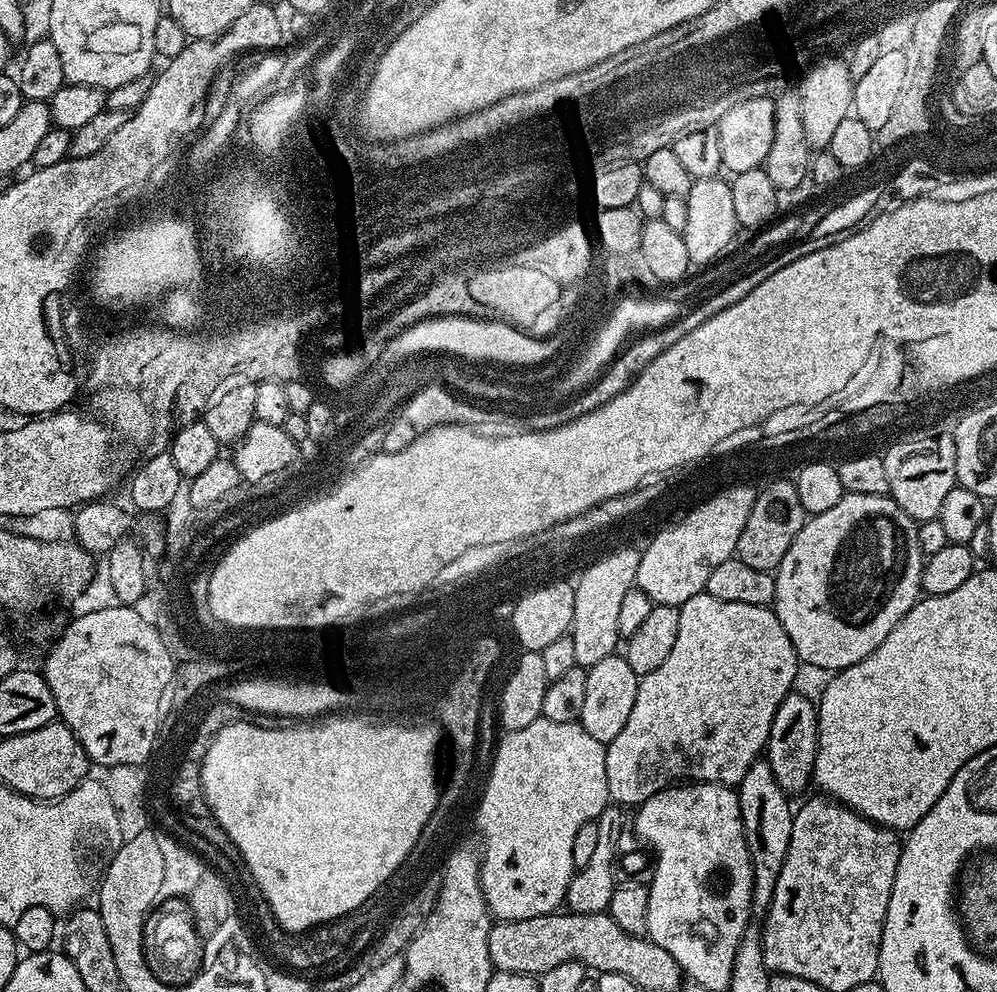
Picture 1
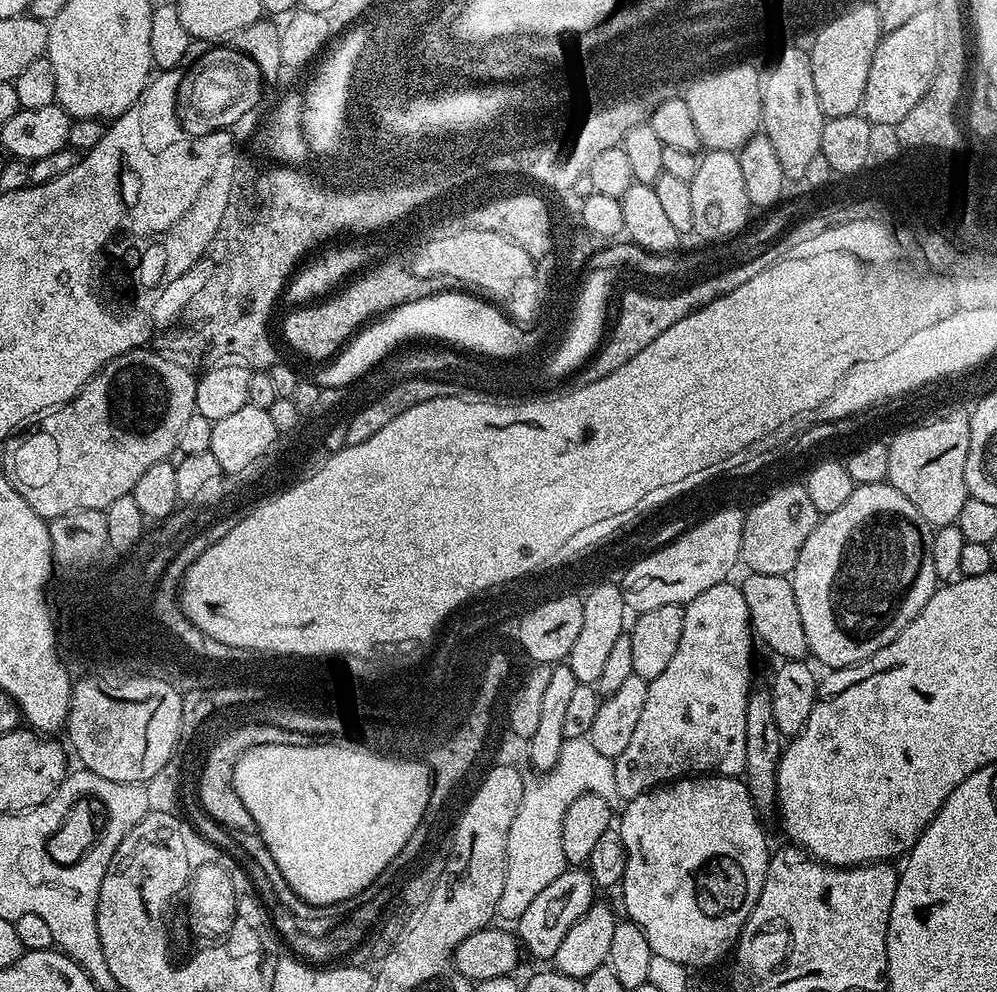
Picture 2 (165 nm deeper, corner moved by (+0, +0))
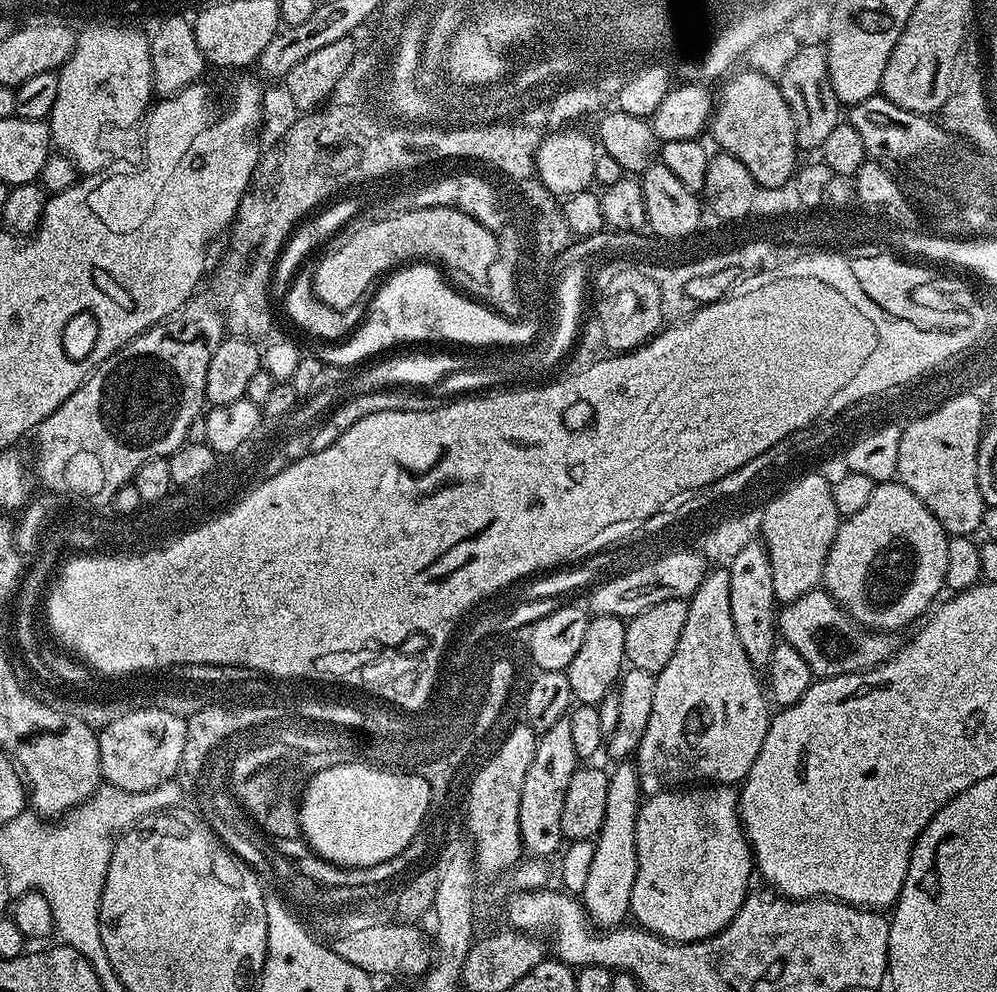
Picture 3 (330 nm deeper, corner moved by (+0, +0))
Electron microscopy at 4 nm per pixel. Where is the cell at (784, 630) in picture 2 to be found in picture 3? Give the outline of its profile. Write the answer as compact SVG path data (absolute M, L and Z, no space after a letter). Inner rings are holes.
M813 590L802 594L796 600L787 601L778 612L778 636L781 641L788 643L802 654L803 661L806 662L813 677L816 678L865 672L868 668L873 668L889 660L896 653L898 647L897 633L874 632L861 628L859 624L849 619L844 609L839 607L824 590Z

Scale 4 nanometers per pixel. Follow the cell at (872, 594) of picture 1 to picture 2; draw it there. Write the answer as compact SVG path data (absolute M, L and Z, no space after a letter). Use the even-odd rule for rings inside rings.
M887 482L858 484L838 510L823 513L817 519L790 574L794 602L798 602L798 615L802 617L812 660L825 664L828 670L862 662L882 650L920 613L938 587L934 554L930 554L933 531L926 518L918 514L914 502Z

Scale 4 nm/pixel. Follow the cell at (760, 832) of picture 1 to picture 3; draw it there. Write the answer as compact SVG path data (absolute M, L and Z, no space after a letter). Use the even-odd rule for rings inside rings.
M759 539L750 540L735 555L727 570L730 574L730 618L734 618L734 634L738 634L738 642L742 642L742 650L746 650L746 658L750 658L752 667L757 670L767 669L771 652L778 643L778 601L774 594L774 578L770 574L770 558L763 543Z

